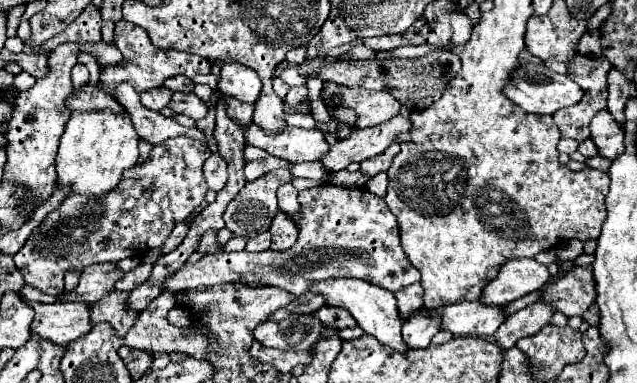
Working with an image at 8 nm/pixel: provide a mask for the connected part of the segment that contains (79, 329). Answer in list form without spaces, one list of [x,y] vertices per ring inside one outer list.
[[[25,297],[21,299],[33,307],[35,319],[31,323],[31,331],[41,339],[49,339],[51,343],[61,345],[79,339],[81,335],[85,335],[85,331],[91,329],[89,307],[85,303],[67,301],[67,303],[43,305],[27,301]]]

